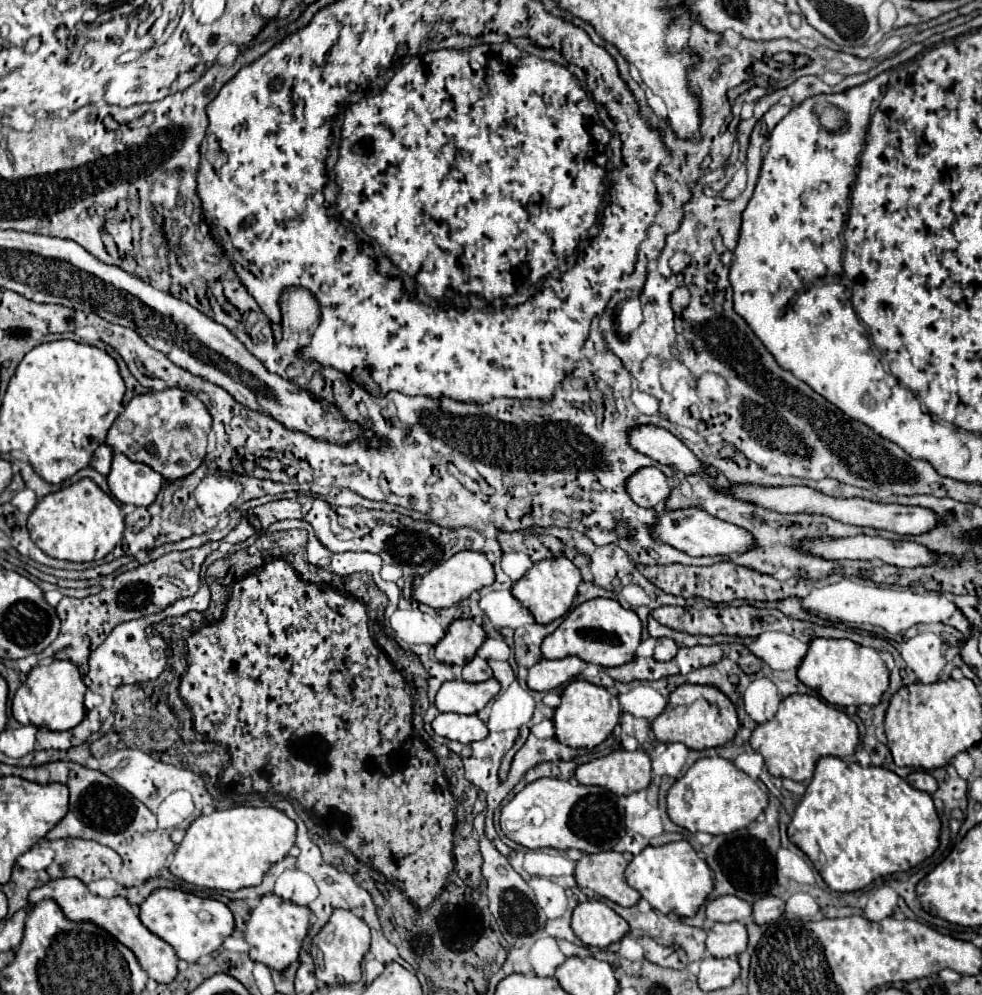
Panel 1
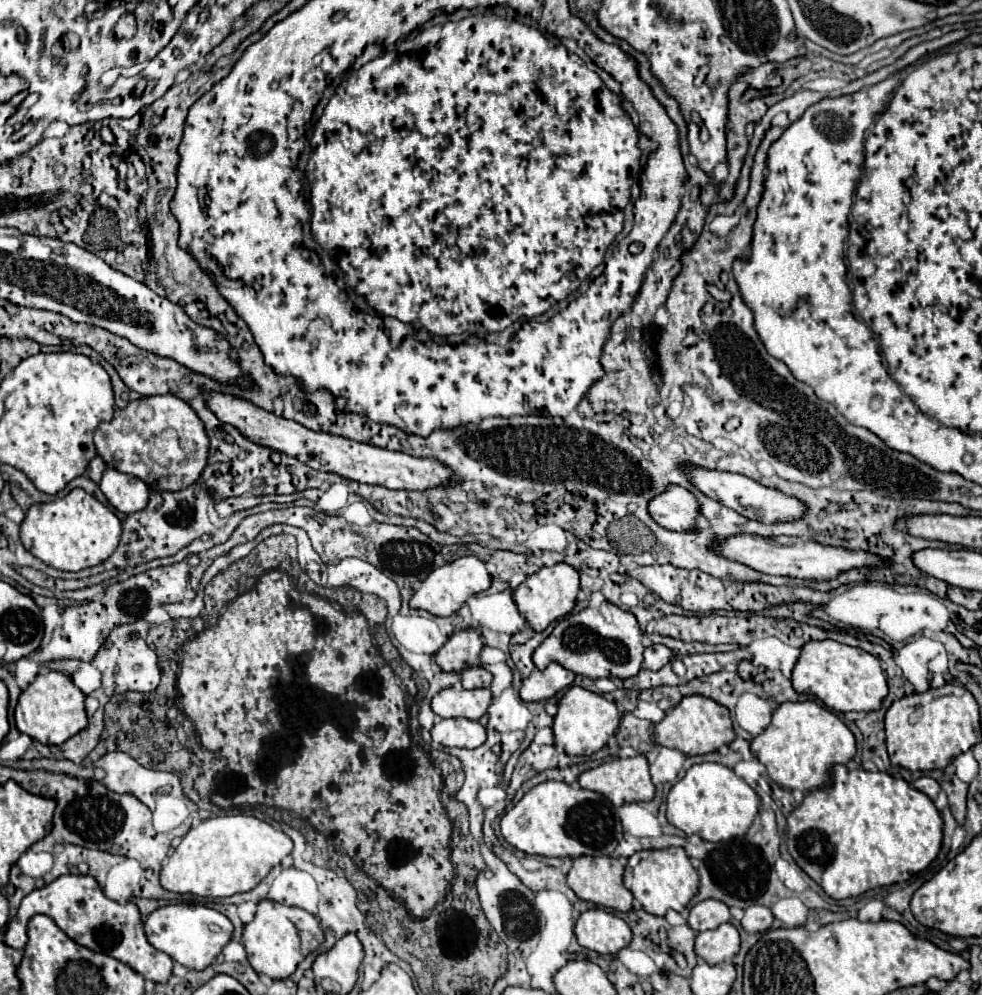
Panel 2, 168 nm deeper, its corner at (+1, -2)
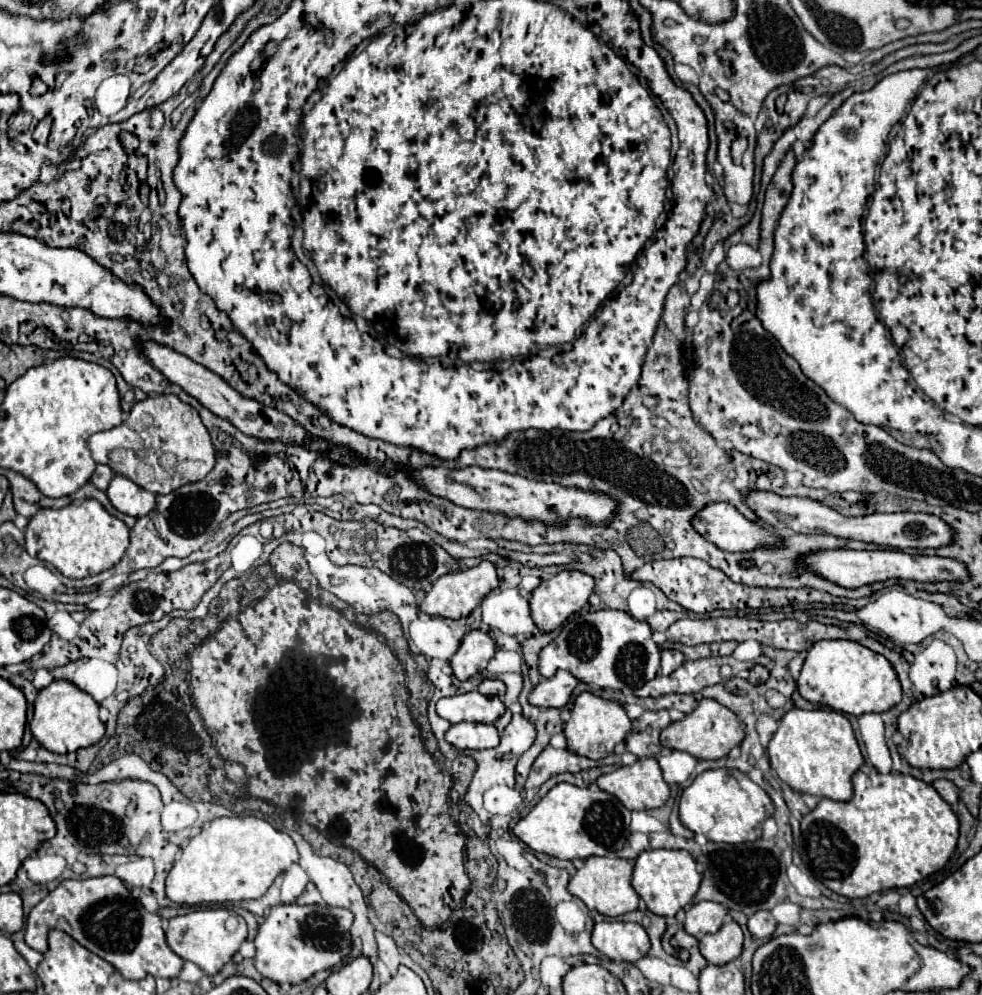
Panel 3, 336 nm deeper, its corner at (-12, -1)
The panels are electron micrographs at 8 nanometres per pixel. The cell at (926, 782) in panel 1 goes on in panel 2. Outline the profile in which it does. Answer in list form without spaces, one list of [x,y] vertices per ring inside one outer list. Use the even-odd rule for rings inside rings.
[[[920,777],[920,779],[914,783],[914,787],[916,787],[918,791],[926,793],[930,799],[936,799],[936,795],[940,793],[940,785],[938,785],[934,779],[930,779],[930,777]]]

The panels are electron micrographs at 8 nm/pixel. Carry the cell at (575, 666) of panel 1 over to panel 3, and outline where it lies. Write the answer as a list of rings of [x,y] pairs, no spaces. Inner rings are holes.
[[[557,670],[553,678],[541,678],[541,682],[529,694],[529,702],[541,708],[561,708],[569,702],[577,678],[567,670]]]

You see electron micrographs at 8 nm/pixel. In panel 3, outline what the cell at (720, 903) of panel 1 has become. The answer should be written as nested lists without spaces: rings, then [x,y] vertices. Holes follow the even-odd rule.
[[[697,902],[687,908],[687,920],[685,930],[693,934],[695,938],[701,938],[703,934],[717,932],[729,918],[729,912],[719,902]]]

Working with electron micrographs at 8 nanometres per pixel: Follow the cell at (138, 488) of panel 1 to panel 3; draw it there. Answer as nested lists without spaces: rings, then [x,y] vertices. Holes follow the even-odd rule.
[[[117,474],[111,480],[107,488],[107,496],[119,512],[135,516],[135,518],[145,516],[155,508],[155,494],[147,492],[145,488],[137,486],[133,480],[121,474]]]

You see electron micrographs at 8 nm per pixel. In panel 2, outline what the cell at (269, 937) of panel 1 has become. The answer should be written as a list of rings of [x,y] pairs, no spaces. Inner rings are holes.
[[[264,899],[258,903],[254,921],[244,927],[242,943],[248,953],[248,963],[256,973],[264,973],[270,979],[288,979],[298,963],[324,943],[324,931],[316,915],[300,907],[288,907]]]

